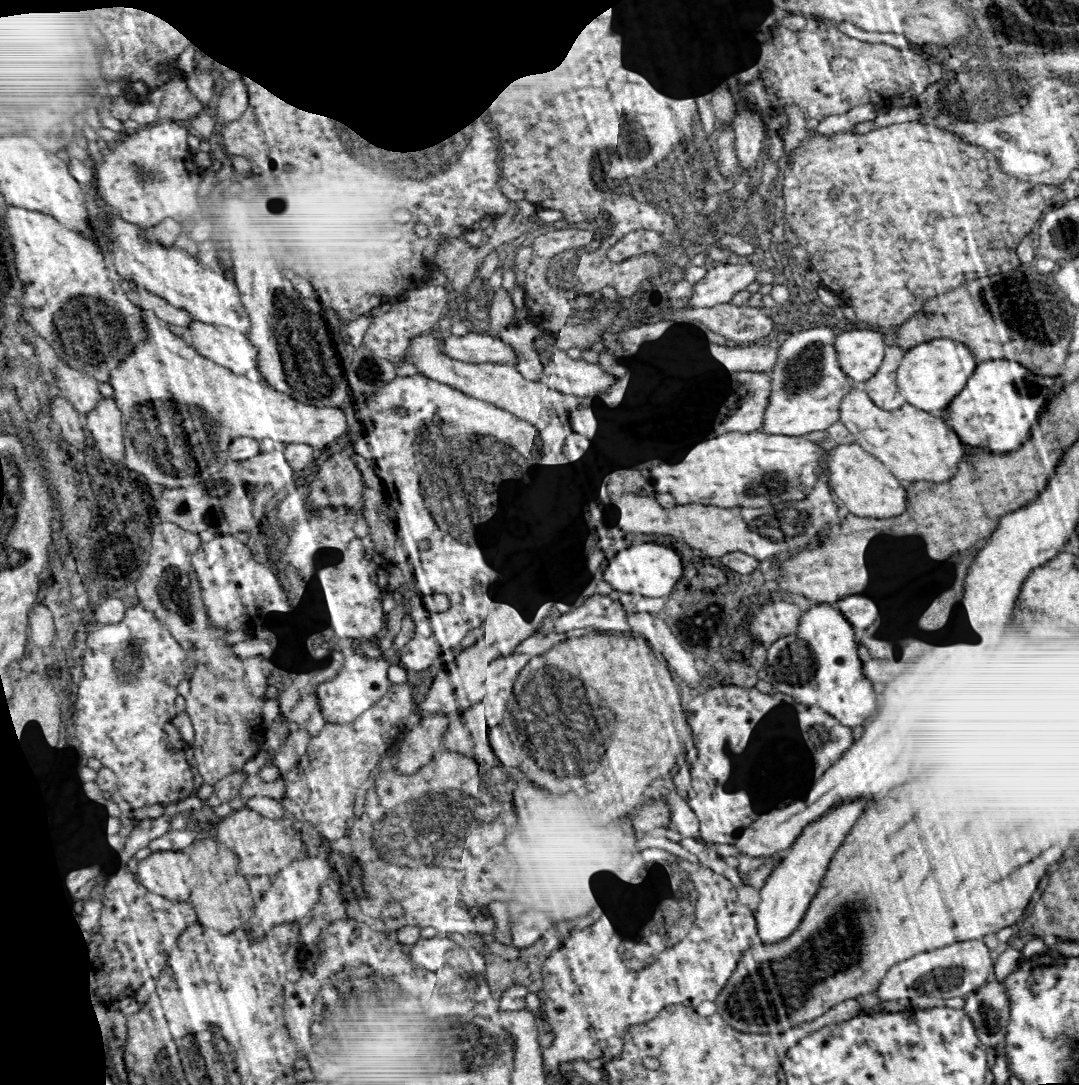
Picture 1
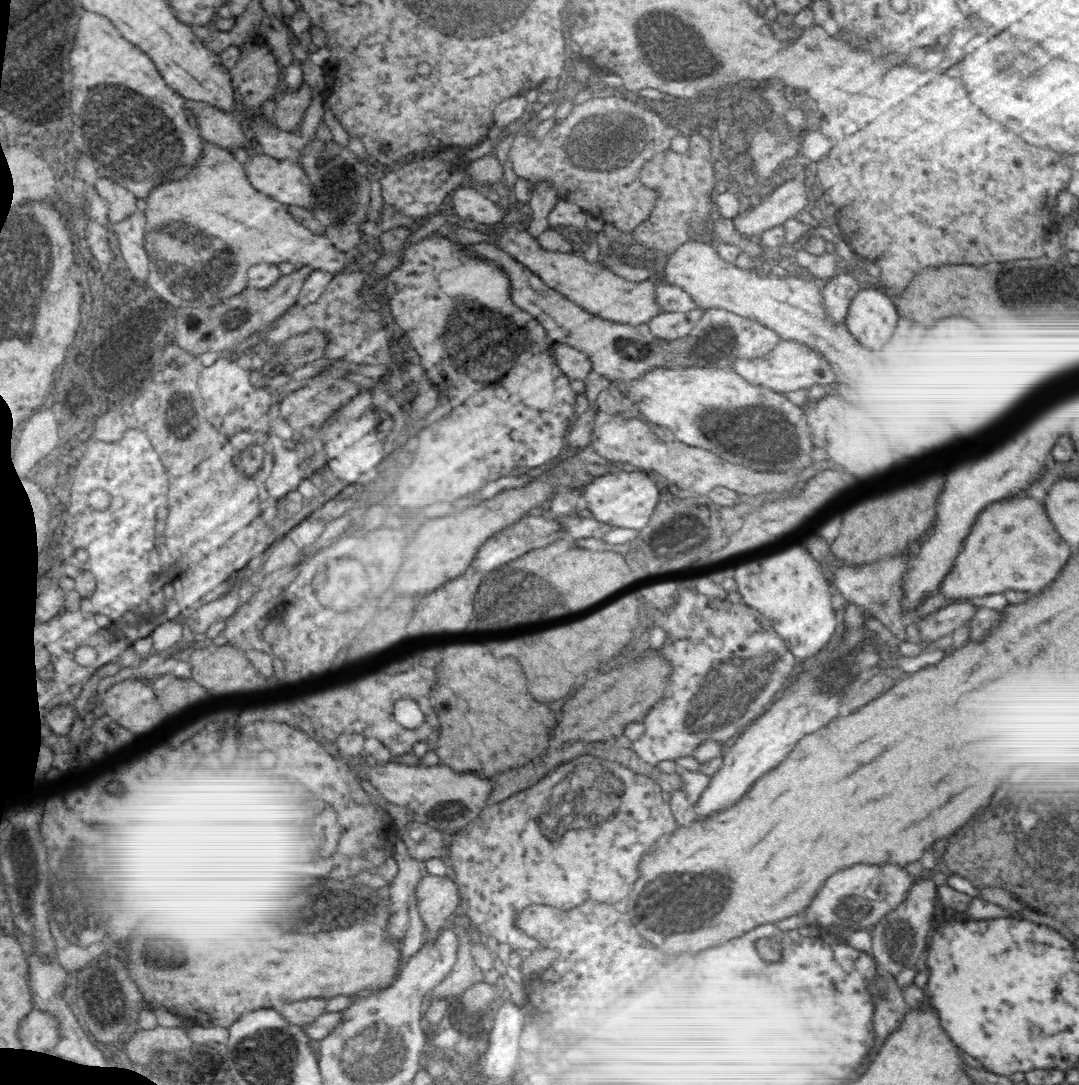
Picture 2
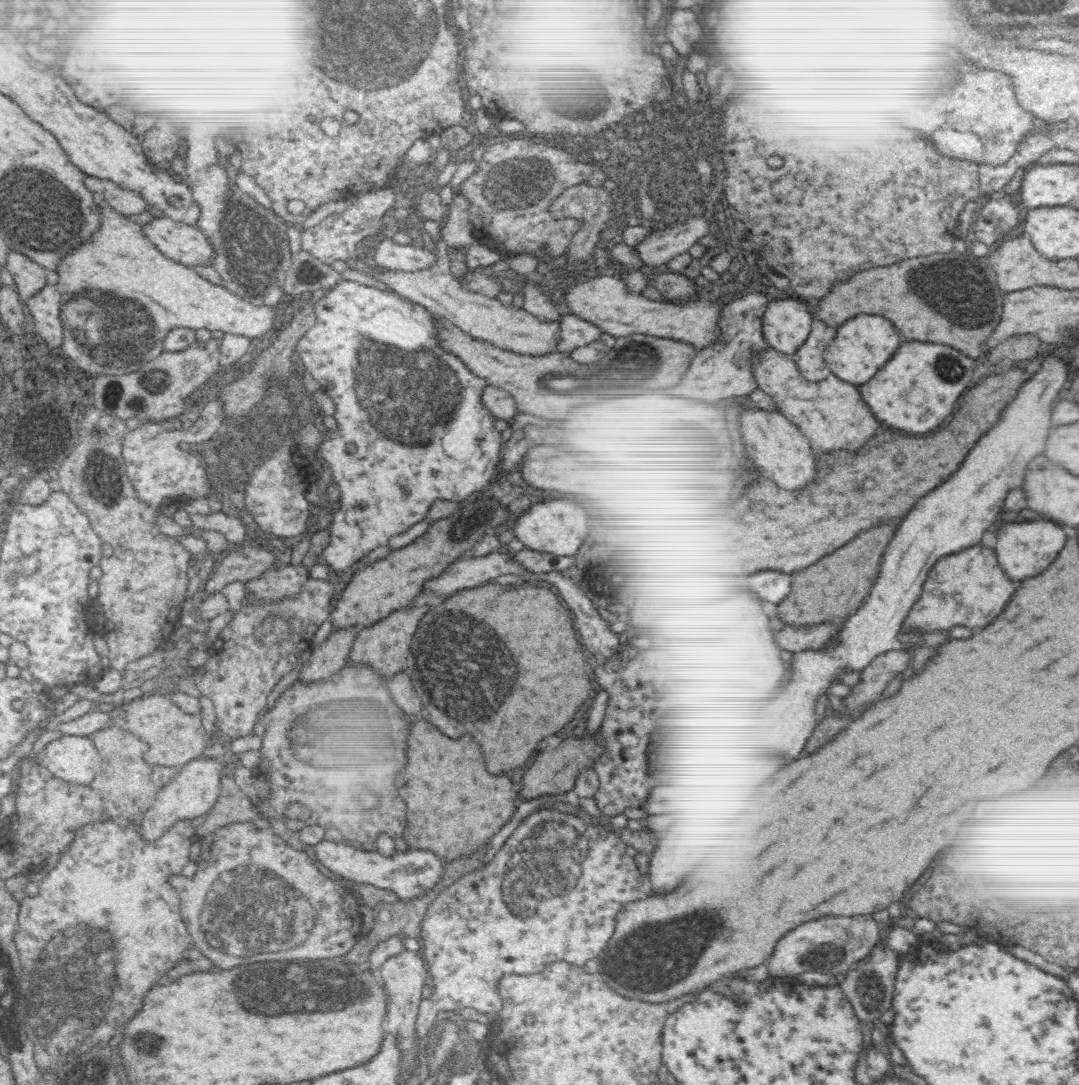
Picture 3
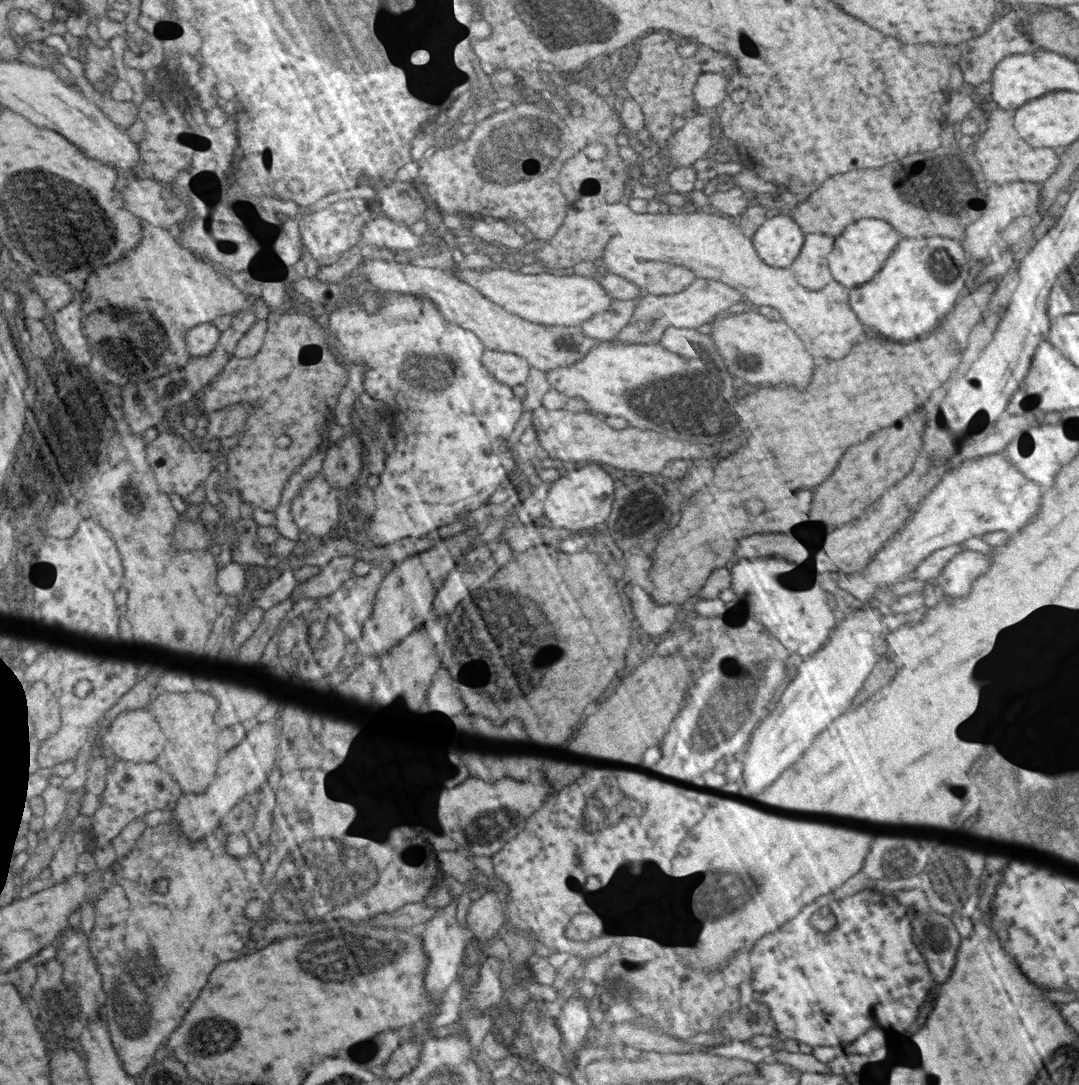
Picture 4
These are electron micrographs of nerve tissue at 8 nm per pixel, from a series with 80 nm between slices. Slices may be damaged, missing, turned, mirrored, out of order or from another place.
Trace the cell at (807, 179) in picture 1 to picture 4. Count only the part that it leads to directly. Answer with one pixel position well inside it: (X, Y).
(827, 95)

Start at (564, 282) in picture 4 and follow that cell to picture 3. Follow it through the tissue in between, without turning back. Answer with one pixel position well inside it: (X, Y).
(511, 329)

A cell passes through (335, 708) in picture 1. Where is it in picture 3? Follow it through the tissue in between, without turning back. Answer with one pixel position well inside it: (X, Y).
(285, 580)

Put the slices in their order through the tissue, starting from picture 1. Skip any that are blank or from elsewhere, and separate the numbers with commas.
1, 3, 2, 4

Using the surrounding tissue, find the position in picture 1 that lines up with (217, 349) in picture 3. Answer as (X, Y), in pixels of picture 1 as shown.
(282, 456)

